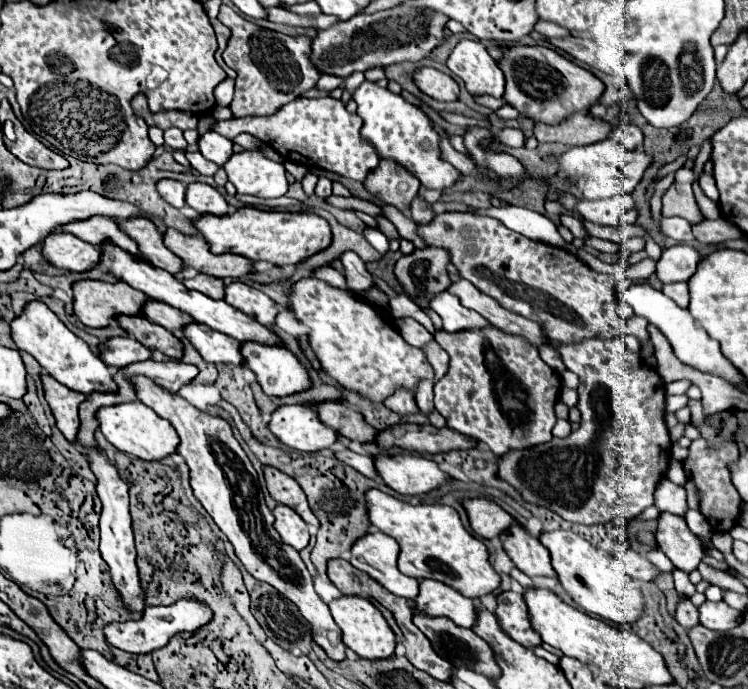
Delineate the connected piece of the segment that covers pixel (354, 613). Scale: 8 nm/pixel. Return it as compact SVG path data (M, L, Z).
M340 596L338 600L332 600L328 606L334 622L342 630L342 640L346 648L350 648L352 652L356 652L360 658L366 658L366 660L382 660L394 654L396 636L392 628L386 624L382 612L370 600L358 598L358 596Z

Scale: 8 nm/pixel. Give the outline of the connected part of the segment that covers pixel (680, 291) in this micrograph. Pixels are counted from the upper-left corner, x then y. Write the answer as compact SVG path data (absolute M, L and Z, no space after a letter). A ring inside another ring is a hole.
M682 282L682 284L666 284L662 292L668 298L672 298L678 306L688 308L688 284L686 282Z

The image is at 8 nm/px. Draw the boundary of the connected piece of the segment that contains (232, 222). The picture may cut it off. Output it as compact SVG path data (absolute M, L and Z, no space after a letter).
M246 206L228 216L202 216L194 224L202 232L202 236L206 238L214 254L232 252L232 254L246 256L252 262L266 260L276 266L298 264L326 250L332 242L330 224L310 210L276 212L276 210L258 210L252 206Z

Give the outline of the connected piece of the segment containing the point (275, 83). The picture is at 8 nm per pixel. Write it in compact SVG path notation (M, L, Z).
M220 6L218 20L230 28L232 36L222 54L224 62L236 70L236 92L230 102L234 118L244 116L272 116L284 104L296 100L302 92L308 92L318 82L318 72L310 64L310 40L308 36L286 36L272 30L264 30L258 24L242 18L228 6Z

